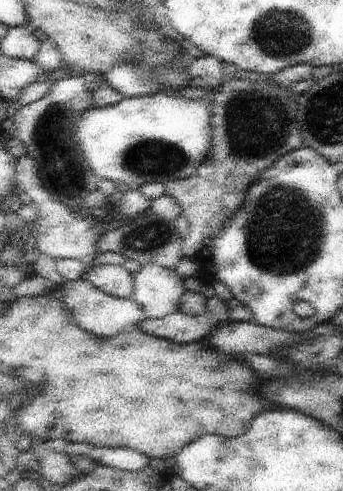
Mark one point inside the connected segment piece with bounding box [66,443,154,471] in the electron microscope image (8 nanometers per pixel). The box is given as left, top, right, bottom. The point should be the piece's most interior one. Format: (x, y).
(124, 458)

